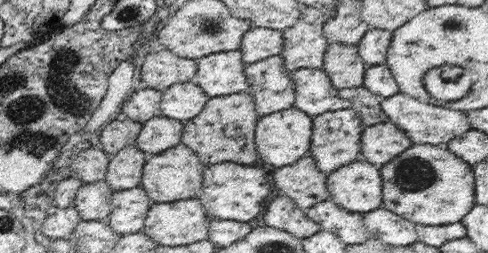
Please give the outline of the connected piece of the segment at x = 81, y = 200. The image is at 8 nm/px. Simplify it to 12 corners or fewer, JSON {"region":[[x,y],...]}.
{"region":[[106,179],[84,183],[74,200],[82,221],[106,221]]}

